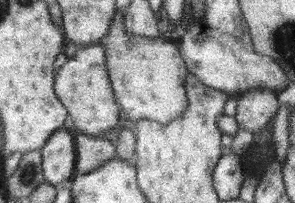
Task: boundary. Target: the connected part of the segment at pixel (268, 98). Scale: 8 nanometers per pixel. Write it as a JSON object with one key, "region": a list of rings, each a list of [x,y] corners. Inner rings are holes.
{"region":[[[251,89],[236,98],[234,120],[244,130],[256,134],[267,126],[278,110],[276,93],[269,89]]]}

